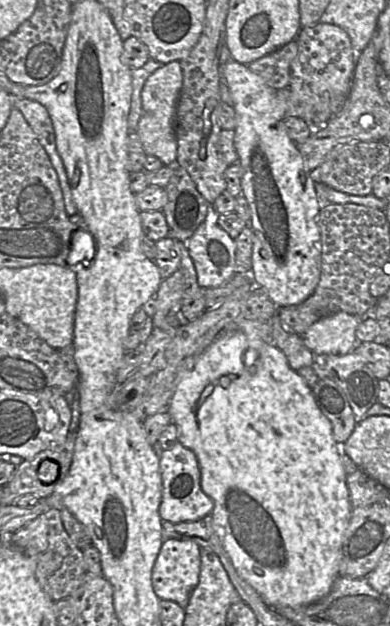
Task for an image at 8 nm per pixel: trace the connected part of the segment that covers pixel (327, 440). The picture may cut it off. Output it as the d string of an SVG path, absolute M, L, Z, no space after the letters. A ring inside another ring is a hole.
M241 330L223 331L201 354L192 370L176 385L167 411L177 426L178 441L190 449L198 460L201 488L214 502L210 515L238 574L261 596L264 603L273 609L300 607L325 597L335 579L340 576L344 534L351 518L350 495L341 461L342 450L341 445L334 440L331 422L320 411L311 388L289 367L281 350L260 340L248 341ZM249 348L256 351L257 357L254 366L247 368L243 355Z

